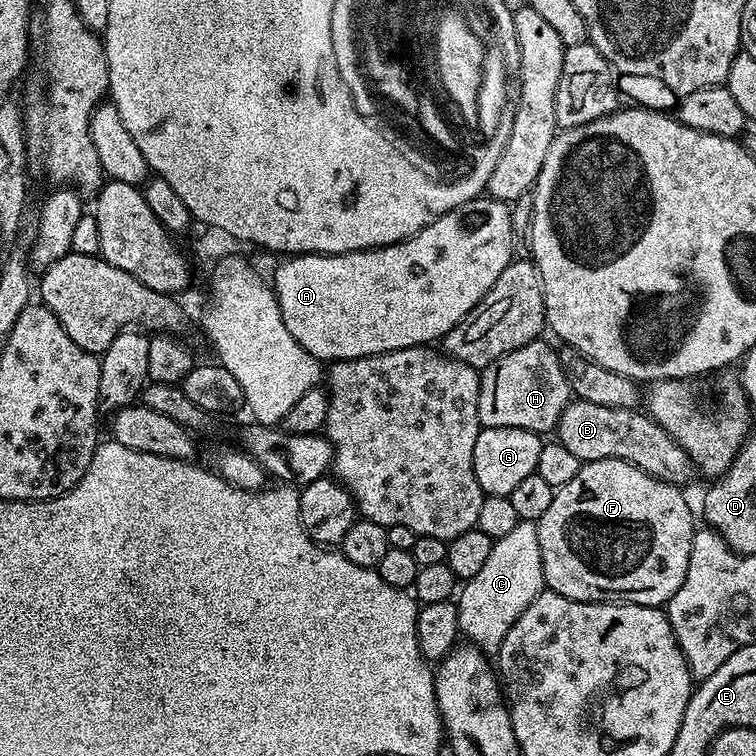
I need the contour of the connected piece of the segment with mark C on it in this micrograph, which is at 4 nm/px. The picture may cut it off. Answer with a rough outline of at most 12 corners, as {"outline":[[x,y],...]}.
{"outline":[[536,524],[492,542],[456,604],[461,637],[499,653],[545,591]]}

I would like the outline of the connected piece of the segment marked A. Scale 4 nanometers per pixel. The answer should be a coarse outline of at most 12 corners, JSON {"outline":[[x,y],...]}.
{"outline":[[485,194],[270,280],[321,362],[443,341],[512,263]]}

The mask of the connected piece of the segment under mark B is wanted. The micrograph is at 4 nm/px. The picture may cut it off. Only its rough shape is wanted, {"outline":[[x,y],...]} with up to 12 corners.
{"outline":[[576,398],[554,436],[582,462],[630,462],[677,486],[686,450],[644,410]]}

